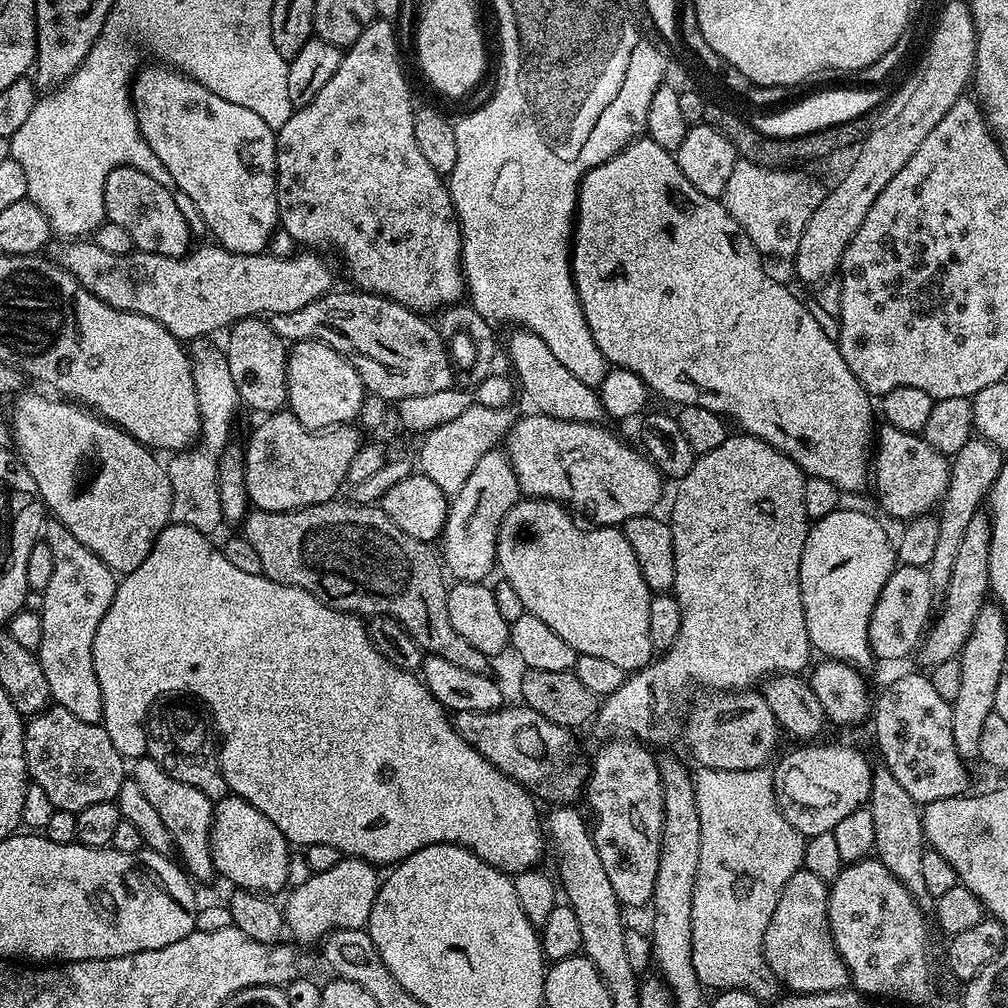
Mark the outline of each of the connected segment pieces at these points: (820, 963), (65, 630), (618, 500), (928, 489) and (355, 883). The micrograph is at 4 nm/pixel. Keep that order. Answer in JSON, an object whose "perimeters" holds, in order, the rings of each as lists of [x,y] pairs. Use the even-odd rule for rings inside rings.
{"perimeters":[[[[801,868],[786,882],[774,918],[766,926],[766,962],[789,993],[842,992],[849,987],[850,973],[834,946],[828,921],[828,890],[825,880],[808,868]]],[[[55,518],[45,523],[42,540],[54,554],[54,574],[50,574],[50,586],[44,591],[45,608],[40,612],[42,642],[38,655],[42,674],[46,674],[52,700],[59,707],[70,710],[82,722],[99,724],[104,719],[102,686],[94,674],[92,647],[96,628],[116,593],[118,576]]],[[[531,414],[515,421],[506,437],[508,460],[518,478],[518,486],[525,497],[554,500],[565,506],[589,508],[597,525],[622,526],[630,518],[655,513],[665,477],[639,447],[631,448],[612,432],[600,428],[596,422],[559,420],[553,416]]],[[[884,424],[878,432],[878,443],[874,448],[874,488],[876,496],[880,499],[880,508],[888,516],[893,516],[899,522],[907,522],[917,518],[924,518],[928,512],[937,507],[944,499],[948,490],[950,460],[943,456],[934,446],[924,441],[923,435],[906,430],[898,430],[894,426]]],[[[341,858],[337,864],[330,866],[330,870],[317,872],[305,884],[291,889],[287,893],[288,901],[282,904],[284,922],[287,931],[292,931],[291,939],[300,946],[312,946],[315,942],[323,941],[325,936],[337,932],[340,928],[364,928],[370,918],[370,910],[374,906],[376,892],[382,883],[381,877],[376,877],[377,869],[367,860],[355,858]]]]}

